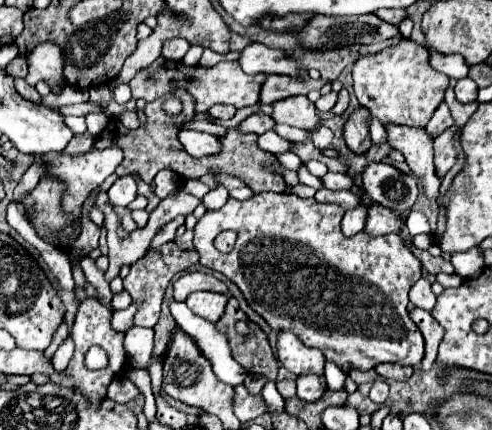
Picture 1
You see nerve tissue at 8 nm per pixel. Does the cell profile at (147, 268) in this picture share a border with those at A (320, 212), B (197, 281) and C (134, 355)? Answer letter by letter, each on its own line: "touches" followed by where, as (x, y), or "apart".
A: touches (198, 254)
B: touches (180, 274)
C: touches (143, 327)

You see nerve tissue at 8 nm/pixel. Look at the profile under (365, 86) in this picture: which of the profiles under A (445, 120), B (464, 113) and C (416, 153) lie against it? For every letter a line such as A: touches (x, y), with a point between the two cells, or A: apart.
A: touches (434, 112)
B: touches (444, 92)
C: touches (405, 125)

